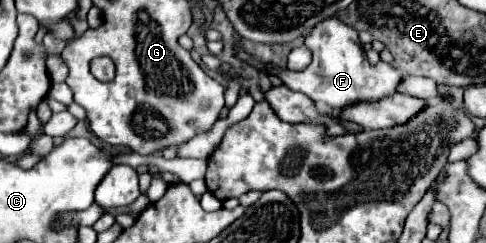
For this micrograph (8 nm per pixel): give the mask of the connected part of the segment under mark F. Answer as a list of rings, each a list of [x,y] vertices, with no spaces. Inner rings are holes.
[[[336,16],[326,18],[318,22],[314,28],[310,28],[304,36],[304,44],[312,50],[314,60],[308,68],[294,72],[294,70],[282,70],[272,64],[264,64],[252,54],[248,54],[242,46],[236,48],[236,58],[248,62],[250,66],[264,70],[270,76],[278,76],[290,90],[306,94],[314,104],[326,106],[326,108],[344,108],[346,104],[354,104],[354,100],[378,100],[382,96],[390,96],[396,92],[398,82],[402,80],[404,72],[400,68],[394,68],[386,62],[380,62],[378,66],[372,66],[366,60],[366,53],[362,48],[362,42],[358,38],[358,32],[338,20]]]

